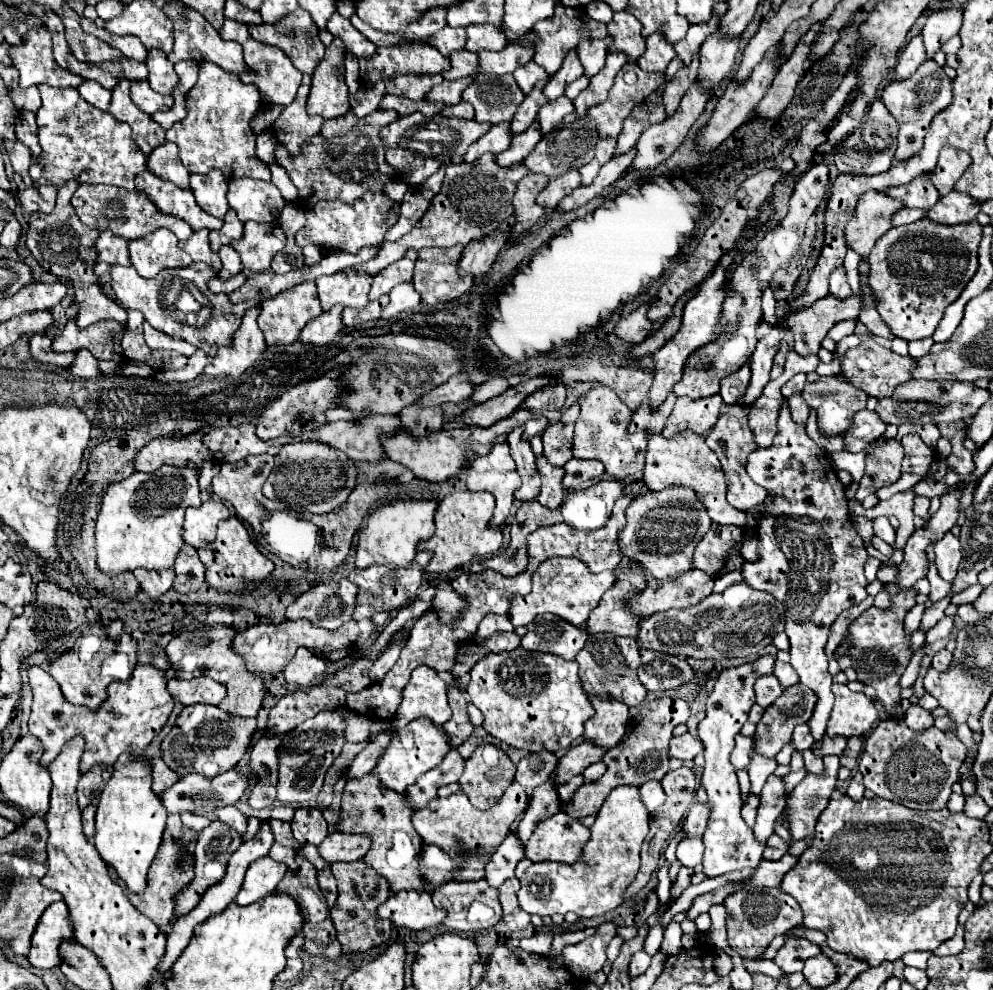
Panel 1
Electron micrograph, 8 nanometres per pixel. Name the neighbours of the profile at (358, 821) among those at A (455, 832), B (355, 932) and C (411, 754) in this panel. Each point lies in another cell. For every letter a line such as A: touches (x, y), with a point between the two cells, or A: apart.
A: touches (420, 848)
B: touches (378, 873)
C: touches (386, 786)

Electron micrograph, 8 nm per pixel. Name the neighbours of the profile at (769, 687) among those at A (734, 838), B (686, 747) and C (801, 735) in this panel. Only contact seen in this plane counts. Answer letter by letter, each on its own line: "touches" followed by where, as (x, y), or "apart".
A: touches (754, 684)
B: apart
C: apart

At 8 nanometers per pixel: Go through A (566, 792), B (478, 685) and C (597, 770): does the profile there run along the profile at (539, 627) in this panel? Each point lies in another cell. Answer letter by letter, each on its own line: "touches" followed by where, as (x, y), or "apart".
A: apart
B: touches (547, 652)
C: apart

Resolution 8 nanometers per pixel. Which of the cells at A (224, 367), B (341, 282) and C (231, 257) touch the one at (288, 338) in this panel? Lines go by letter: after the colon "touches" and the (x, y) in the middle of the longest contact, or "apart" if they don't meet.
A: touches (259, 327)
B: touches (318, 296)
C: apart

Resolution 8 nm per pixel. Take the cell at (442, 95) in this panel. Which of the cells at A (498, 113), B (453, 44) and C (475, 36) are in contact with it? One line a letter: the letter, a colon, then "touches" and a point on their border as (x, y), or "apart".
A: touches (465, 87)
B: apart
C: apart

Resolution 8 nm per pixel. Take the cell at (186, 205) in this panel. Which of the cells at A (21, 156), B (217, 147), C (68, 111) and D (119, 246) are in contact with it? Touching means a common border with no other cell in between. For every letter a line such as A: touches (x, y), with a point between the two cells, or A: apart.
A: apart
B: apart
C: touches (137, 175)
D: apart

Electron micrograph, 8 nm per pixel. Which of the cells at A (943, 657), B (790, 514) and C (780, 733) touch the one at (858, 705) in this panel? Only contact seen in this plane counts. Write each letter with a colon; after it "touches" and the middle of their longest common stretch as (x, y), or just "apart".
A: apart
B: touches (832, 707)
C: apart

